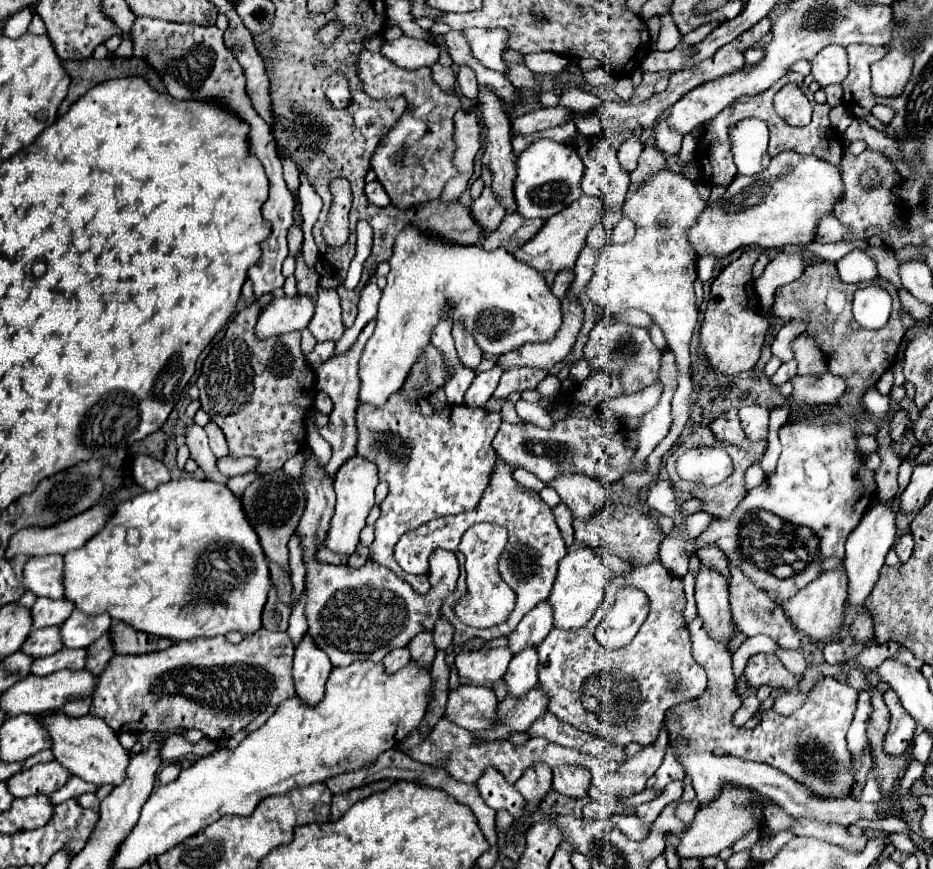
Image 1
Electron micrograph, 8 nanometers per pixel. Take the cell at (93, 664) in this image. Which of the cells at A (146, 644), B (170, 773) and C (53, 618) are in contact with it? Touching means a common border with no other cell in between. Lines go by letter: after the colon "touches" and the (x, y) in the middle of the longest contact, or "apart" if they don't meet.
A: touches (112, 641)
B: apart
C: apart

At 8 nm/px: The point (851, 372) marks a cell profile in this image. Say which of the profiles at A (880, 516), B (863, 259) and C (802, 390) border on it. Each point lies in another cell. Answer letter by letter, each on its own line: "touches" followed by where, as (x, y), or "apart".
A: apart
B: touches (852, 283)
C: touches (842, 380)

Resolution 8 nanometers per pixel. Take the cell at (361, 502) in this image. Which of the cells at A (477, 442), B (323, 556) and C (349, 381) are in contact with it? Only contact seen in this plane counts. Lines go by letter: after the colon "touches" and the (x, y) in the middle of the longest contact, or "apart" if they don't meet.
A: touches (372, 462)
B: touches (334, 551)
C: touches (342, 463)

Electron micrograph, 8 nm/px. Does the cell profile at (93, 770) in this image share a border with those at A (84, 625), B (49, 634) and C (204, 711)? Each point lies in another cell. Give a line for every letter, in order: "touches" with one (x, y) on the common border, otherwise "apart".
A: apart
B: apart
C: touches (105, 721)

